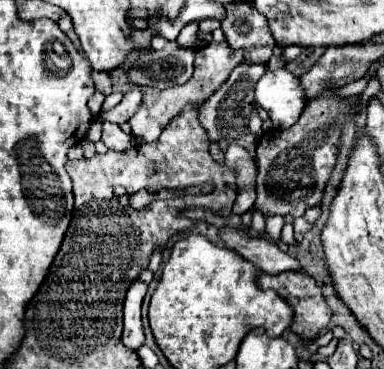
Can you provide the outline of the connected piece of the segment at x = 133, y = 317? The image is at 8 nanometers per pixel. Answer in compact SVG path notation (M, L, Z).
M133 281L125 297L125 329L123 329L123 343L129 349L139 349L145 341L143 325L141 325L141 303L147 293L147 285L143 281Z

